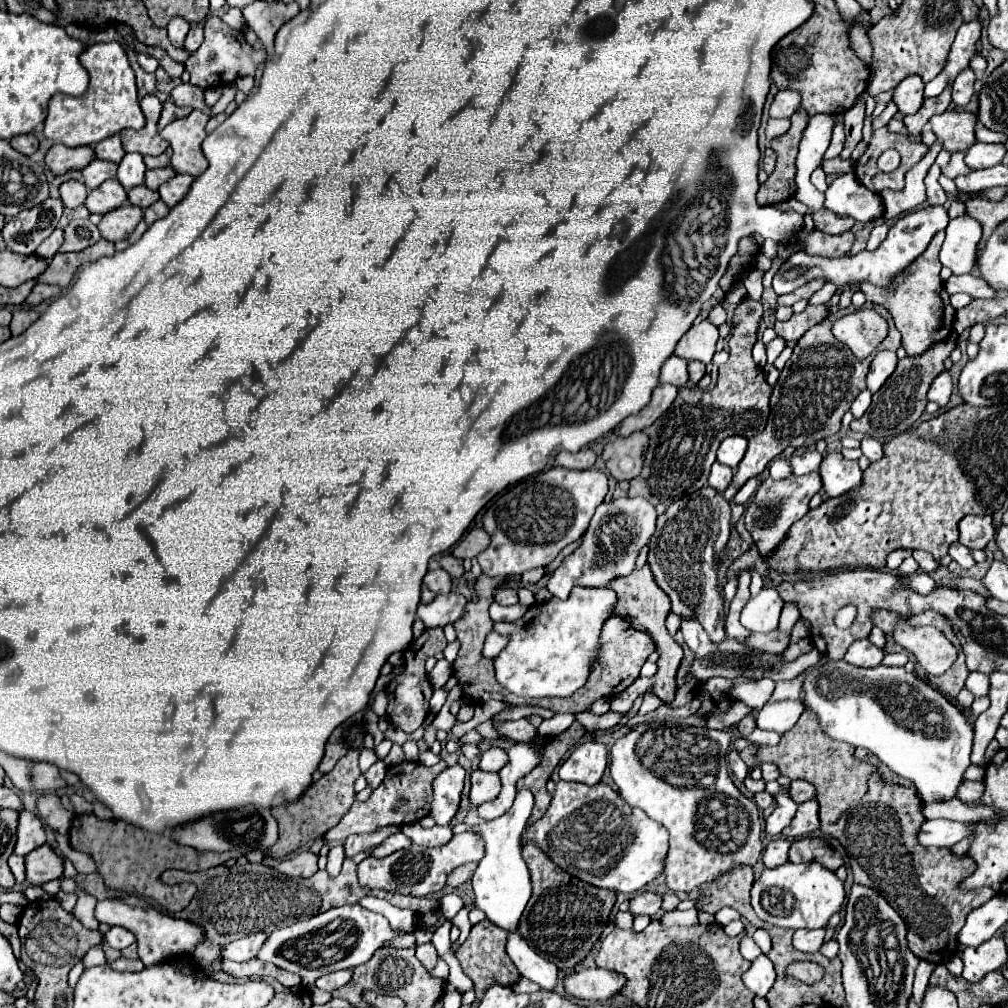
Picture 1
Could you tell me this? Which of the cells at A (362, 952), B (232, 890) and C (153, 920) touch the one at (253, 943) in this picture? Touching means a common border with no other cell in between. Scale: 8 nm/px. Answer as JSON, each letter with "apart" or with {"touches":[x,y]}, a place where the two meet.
{"A":{"touches":[262,944]},"B":{"touches":[240,938]},"C":"apart"}

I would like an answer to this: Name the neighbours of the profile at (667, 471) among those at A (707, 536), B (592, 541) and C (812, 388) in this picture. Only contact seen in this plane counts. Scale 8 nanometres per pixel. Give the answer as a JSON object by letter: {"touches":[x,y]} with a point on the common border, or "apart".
{"A":{"touches":[688,494]},"B":{"touches":[642,498]},"C":{"touches":[767,417]}}

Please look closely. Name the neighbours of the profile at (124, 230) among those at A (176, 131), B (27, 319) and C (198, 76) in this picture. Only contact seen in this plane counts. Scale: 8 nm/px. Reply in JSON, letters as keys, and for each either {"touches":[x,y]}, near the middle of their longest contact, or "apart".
{"A":"apart","B":"apart","C":"apart"}

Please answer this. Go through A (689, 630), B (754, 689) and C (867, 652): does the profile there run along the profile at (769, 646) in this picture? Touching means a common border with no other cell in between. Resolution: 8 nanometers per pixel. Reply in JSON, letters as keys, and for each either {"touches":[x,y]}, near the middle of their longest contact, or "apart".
{"A":{"touches":[759,651]},"B":"apart","C":"apart"}

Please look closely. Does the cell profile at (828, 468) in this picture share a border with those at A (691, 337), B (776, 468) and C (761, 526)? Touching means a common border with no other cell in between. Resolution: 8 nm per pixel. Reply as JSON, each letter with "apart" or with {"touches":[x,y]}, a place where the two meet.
{"A":"apart","B":"apart","C":{"touches":[820,478]}}

